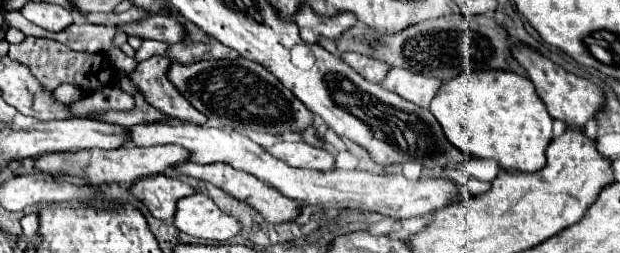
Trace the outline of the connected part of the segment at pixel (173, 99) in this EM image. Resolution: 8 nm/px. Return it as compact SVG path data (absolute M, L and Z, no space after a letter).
M157 55L139 63L137 71L133 71L129 79L135 83L137 93L161 113L203 125L207 117L201 115L193 105L189 105L189 101L177 89L171 87L167 71L169 71L169 59Z

